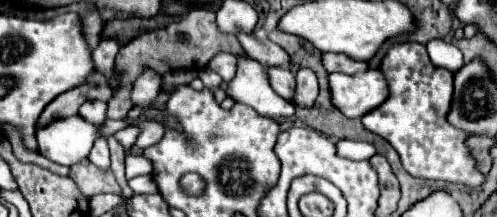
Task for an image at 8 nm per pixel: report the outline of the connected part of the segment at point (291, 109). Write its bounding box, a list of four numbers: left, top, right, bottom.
[226,57,296,117]

